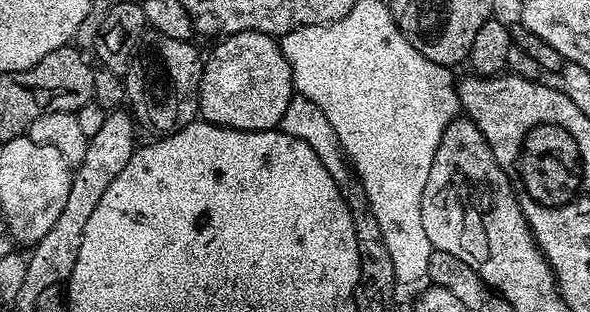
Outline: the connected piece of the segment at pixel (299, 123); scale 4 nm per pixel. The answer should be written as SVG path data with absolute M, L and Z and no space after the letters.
M295 94L289 101L289 107L284 111L284 117L279 123L280 129L290 136L302 139L313 151L320 157L322 164L328 169L330 175L337 181L341 190L341 195L349 204L354 217L354 227L360 235L366 235L371 232L373 243L378 247L386 247L383 243L383 237L379 234L379 225L374 220L374 215L370 212L370 203L367 201L367 194L364 191L363 183L359 181L357 175L350 167L342 147L339 145L339 139L336 137L335 130L328 122L328 117L324 116L324 111L320 109L315 102L308 100L300 94Z

